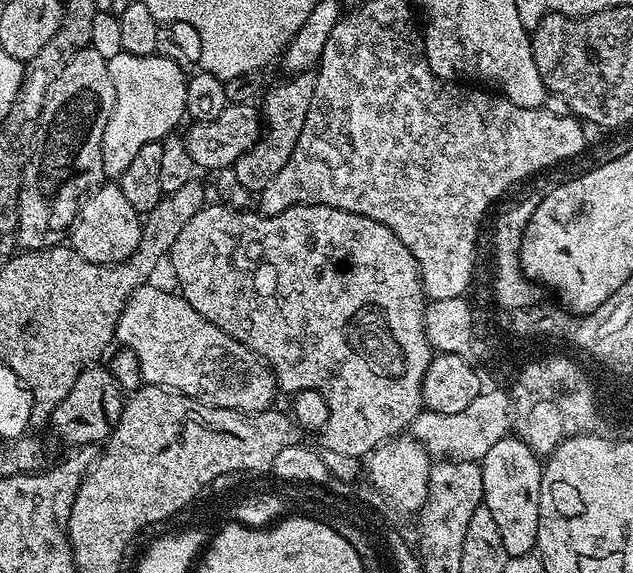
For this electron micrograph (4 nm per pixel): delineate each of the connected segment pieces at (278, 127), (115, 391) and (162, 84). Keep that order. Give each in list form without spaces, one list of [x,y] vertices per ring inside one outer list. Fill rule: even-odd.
[[[297,72],[289,75],[288,80],[276,84],[263,93],[264,112],[262,108],[263,128],[260,141],[255,144],[242,158],[235,162],[234,169],[238,180],[246,186],[246,190],[253,194],[259,194],[278,178],[282,166],[290,162],[294,154],[294,146],[298,146],[298,138],[302,134],[302,126],[306,122],[306,114],[310,110],[310,102],[314,102],[314,86],[316,85],[316,73]]]
[[[93,366],[82,370],[78,374],[78,382],[62,402],[58,402],[56,409],[52,411],[50,428],[56,431],[56,436],[64,444],[71,446],[96,446],[107,441],[112,435],[112,429],[120,421],[120,415],[124,409],[125,397],[120,396],[120,384],[116,376],[108,368]]]
[[[122,51],[108,60],[110,82],[114,82],[114,110],[106,122],[106,130],[102,130],[102,166],[105,177],[119,178],[130,166],[130,162],[138,155],[142,146],[163,141],[165,136],[173,135],[185,119],[187,84],[185,69],[179,68],[159,54],[154,56],[139,56]]]

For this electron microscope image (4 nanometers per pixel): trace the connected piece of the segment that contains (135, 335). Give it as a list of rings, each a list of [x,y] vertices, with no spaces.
[[[149,282],[142,285],[141,288],[136,289],[133,292],[128,304],[122,310],[122,314],[118,318],[118,326],[116,327],[115,339],[120,340],[129,348],[130,351],[136,355],[136,364],[140,367],[140,376],[145,385],[153,388],[167,388],[173,392],[180,392],[183,396],[188,396],[192,400],[197,400],[199,404],[209,404],[211,408],[233,408],[235,412],[246,412],[249,414],[255,414],[262,412],[273,407],[272,399],[278,396],[278,385],[276,383],[276,375],[272,372],[272,369],[256,355],[248,349],[242,342],[238,342],[230,334],[226,334],[218,326],[214,326],[214,322],[210,322],[206,318],[202,318],[202,314],[198,314],[198,310],[194,310],[194,306],[190,306],[190,302],[186,302],[184,297],[177,294],[175,291],[163,292],[160,288],[155,288],[155,283]]]

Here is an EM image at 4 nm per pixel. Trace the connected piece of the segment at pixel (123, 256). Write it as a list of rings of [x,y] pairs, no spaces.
[[[105,182],[88,193],[70,229],[70,246],[95,264],[123,264],[140,244],[142,216],[126,202],[119,183]]]

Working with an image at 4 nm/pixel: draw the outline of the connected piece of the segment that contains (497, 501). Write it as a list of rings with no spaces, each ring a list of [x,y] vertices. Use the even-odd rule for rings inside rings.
[[[508,435],[490,446],[480,469],[484,487],[482,504],[490,510],[490,518],[494,518],[498,525],[498,534],[502,534],[502,546],[506,546],[509,557],[529,555],[535,549],[538,538],[540,479],[544,473],[541,457],[530,450],[524,440]]]

